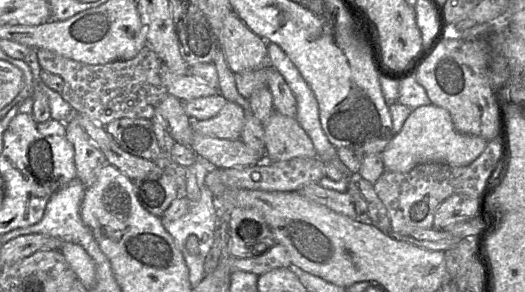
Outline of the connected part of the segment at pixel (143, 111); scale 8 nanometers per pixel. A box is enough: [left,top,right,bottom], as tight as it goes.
[35,46,169,126]

